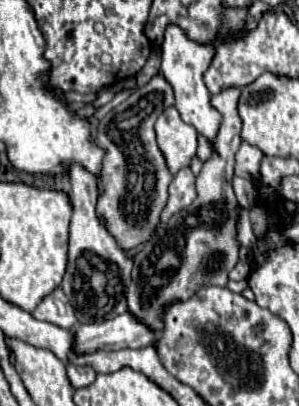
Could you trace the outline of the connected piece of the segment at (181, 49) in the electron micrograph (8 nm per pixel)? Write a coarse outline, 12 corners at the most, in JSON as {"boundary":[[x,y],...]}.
{"boundary":[[166,28],[160,74],[174,106],[214,146],[222,114],[202,80],[212,46]]}

